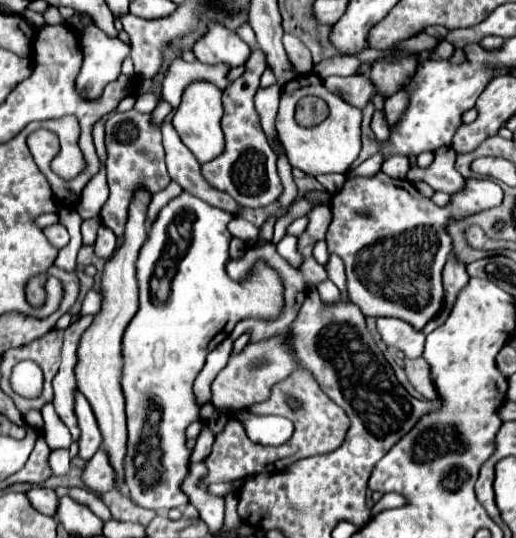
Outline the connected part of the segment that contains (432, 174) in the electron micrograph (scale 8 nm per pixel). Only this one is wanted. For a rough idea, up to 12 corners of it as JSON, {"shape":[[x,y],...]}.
{"shape":[[436,149],[426,169],[408,179],[434,191],[458,193],[466,179],[456,171],[456,151]]}

